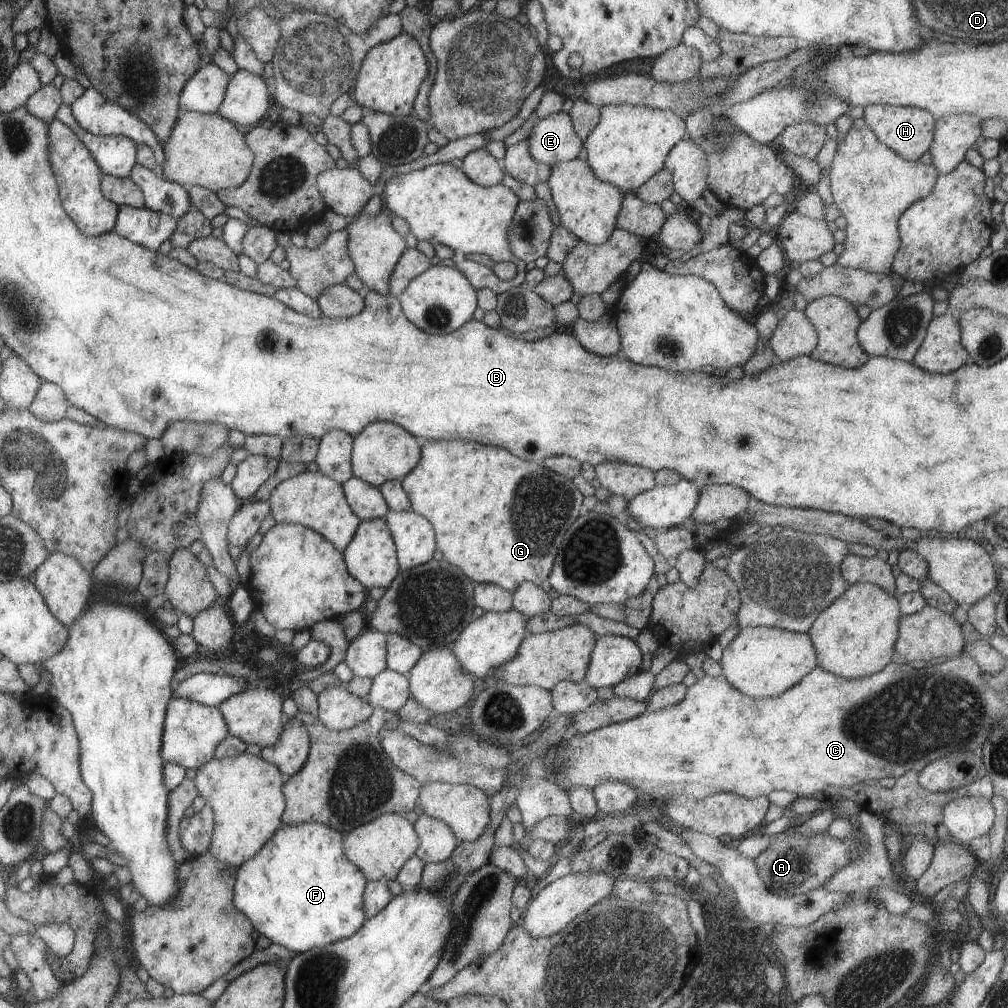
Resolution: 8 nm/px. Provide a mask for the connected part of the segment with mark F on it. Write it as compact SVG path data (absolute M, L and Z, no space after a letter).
M280 824L273 836L257 854L236 868L233 888L233 906L246 918L258 935L288 951L301 954L311 948L321 948L337 940L353 936L363 925L363 892L367 878L343 854L343 835L325 824Z

